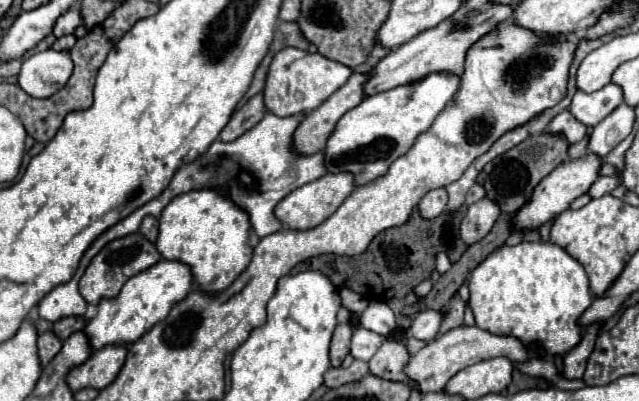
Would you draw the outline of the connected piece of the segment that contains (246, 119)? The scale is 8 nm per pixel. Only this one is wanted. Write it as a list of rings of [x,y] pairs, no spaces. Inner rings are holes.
[[[255,94],[243,108],[239,108],[229,124],[221,130],[221,136],[219,140],[223,142],[231,142],[231,140],[237,140],[241,134],[245,134],[249,128],[253,128],[263,116],[265,116],[267,108],[265,108],[265,102],[263,102],[263,94]]]

